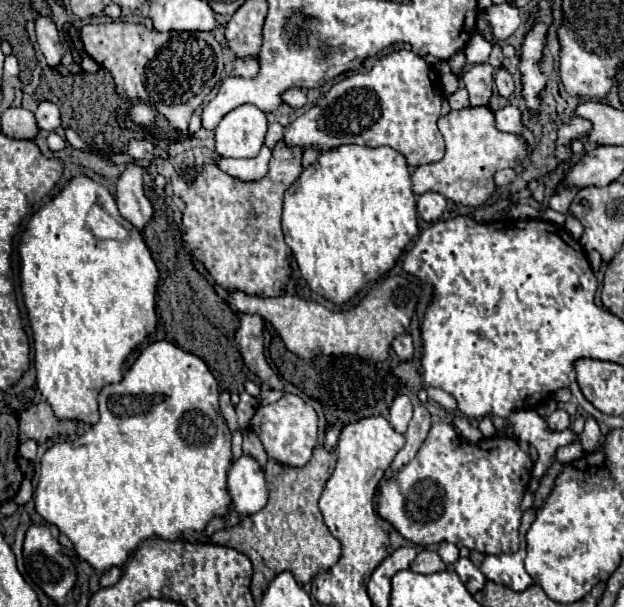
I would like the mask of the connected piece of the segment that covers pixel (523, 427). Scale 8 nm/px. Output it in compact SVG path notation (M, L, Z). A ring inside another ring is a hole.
M535 410L513 412L507 418L507 422L511 426L509 436L525 440L525 442L529 442L531 446L537 448L538 459L534 463L532 471L535 480L543 480L543 476L551 468L551 464L555 462L557 448L567 446L575 438L575 434L571 430L565 430L565 432L547 430L545 420ZM541 466L549 466L549 468L541 468Z

